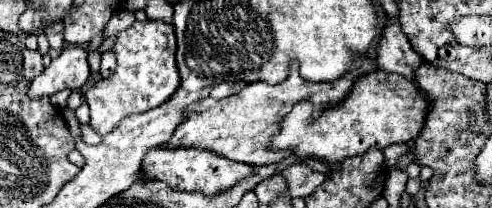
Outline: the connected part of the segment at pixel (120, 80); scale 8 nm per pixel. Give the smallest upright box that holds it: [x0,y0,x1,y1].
[85,21,180,136]

